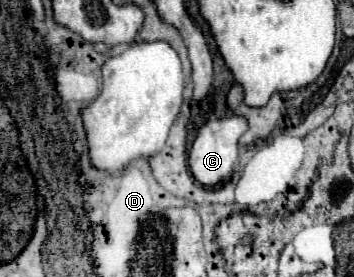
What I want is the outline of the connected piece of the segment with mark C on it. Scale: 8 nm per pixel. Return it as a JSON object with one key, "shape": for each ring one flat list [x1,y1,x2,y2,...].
{"shape":[[229,115,223,119,209,119,197,133,193,147,189,149,189,169,203,187,215,187,225,183,233,175,235,161,239,157,239,137,247,131,247,119,241,115]]}

